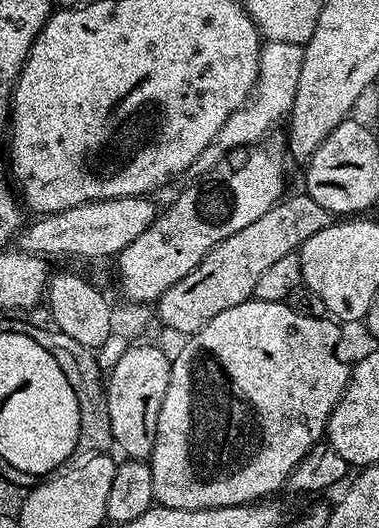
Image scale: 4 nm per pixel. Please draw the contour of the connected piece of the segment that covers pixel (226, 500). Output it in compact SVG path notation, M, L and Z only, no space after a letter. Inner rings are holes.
M244 300L231 310L223 310L216 318L211 318L207 326L192 333L189 340L172 357L169 365L167 394L163 394L163 406L159 406L159 426L155 430L155 446L147 463L153 471L153 499L160 507L179 510L203 510L204 508L233 508L237 504L251 504L264 501L272 492L284 489L289 483L291 470L299 464L299 458L311 450L311 446L322 443L325 426L331 416L331 410L345 393L349 385L350 365L337 357L337 347L341 344L341 332L338 321L320 316L307 318L295 314L288 302L263 302L262 300Z

